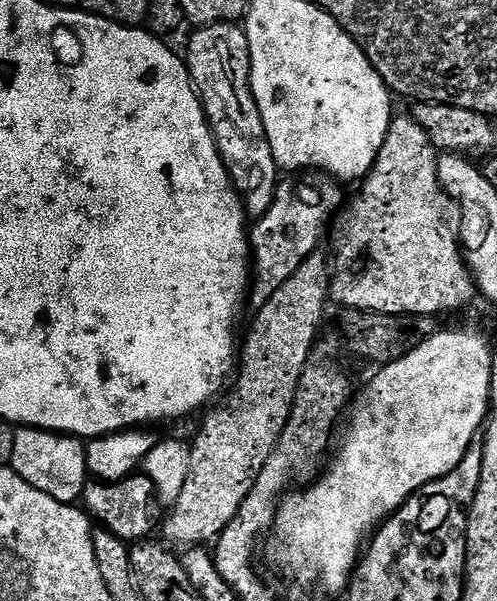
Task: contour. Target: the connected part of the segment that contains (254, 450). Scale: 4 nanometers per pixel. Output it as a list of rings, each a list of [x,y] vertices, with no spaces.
[[[312,253],[301,264],[299,271],[295,271],[295,275],[291,275],[291,279],[287,279],[287,283],[283,283],[283,287],[279,287],[279,291],[275,291],[271,299],[267,299],[265,306],[256,310],[254,317],[257,318],[254,319],[245,342],[242,345],[240,342],[239,345],[239,368],[232,382],[233,390],[231,385],[228,390],[229,398],[218,409],[210,408],[204,414],[205,422],[202,423],[197,438],[189,445],[189,466],[187,479],[183,482],[183,491],[179,491],[179,499],[168,510],[163,521],[166,537],[164,540],[170,546],[204,546],[206,543],[216,542],[231,523],[231,519],[235,519],[239,507],[243,507],[243,499],[247,499],[251,487],[255,487],[259,471],[263,471],[267,459],[271,459],[271,451],[275,451],[289,422],[299,379],[305,366],[309,364],[311,351],[322,332],[320,329],[321,320],[325,317],[325,304],[330,304],[331,301],[331,261],[328,256],[324,257],[323,253]]]

